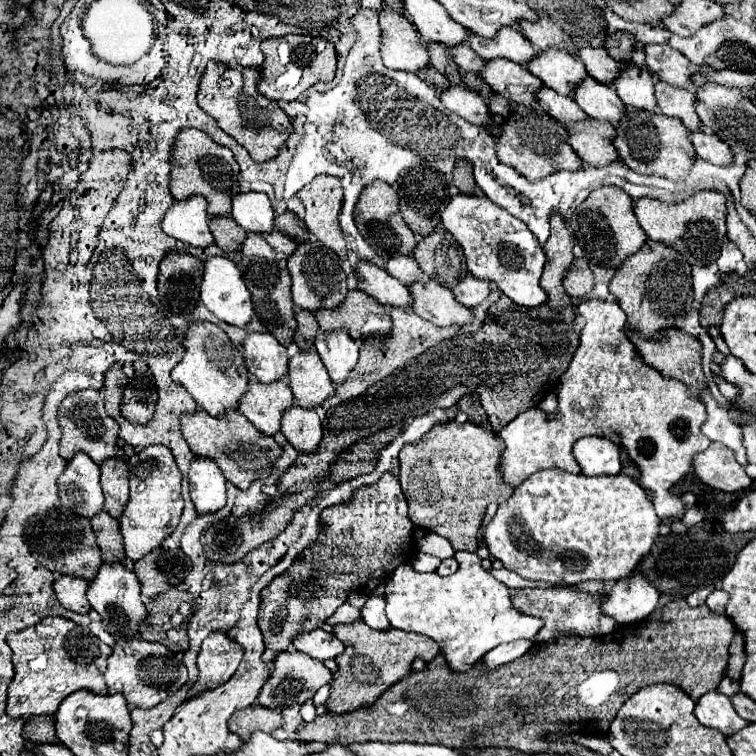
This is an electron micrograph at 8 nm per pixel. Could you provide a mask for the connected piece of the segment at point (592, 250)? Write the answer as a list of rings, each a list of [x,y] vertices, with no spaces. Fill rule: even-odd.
[[[603,185],[599,189],[595,189],[573,213],[571,217],[571,227],[575,231],[575,239],[577,243],[583,247],[585,257],[591,263],[597,263],[601,267],[611,267],[617,269],[621,265],[621,261],[625,257],[629,257],[631,253],[637,253],[647,235],[643,233],[635,213],[633,213],[633,201],[631,197],[615,187],[615,185]]]

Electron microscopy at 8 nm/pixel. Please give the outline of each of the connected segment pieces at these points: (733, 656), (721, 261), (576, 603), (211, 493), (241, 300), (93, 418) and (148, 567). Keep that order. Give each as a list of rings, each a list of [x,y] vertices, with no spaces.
[[[735,629],[733,641],[729,645],[729,665],[727,665],[727,677],[733,681],[741,679],[741,671],[745,665],[745,637],[739,629]]]
[[[725,241],[723,249],[721,249],[721,255],[717,259],[717,265],[719,265],[719,277],[725,277],[729,273],[737,273],[737,261],[741,261],[743,255],[739,251],[739,247],[733,243],[733,241]]]
[[[553,587],[553,589],[513,589],[511,591],[511,601],[515,607],[521,609],[521,613],[529,613],[535,617],[541,617],[545,621],[545,627],[535,635],[535,641],[555,641],[559,633],[571,633],[571,635],[579,635],[579,637],[595,637],[595,635],[607,635],[613,633],[618,628],[618,623],[614,619],[609,619],[601,613],[599,605],[601,605],[603,595],[589,595],[577,589],[563,589],[563,587]]]
[[[195,457],[191,461],[189,491],[197,513],[213,513],[225,505],[225,477],[215,461],[207,457]]]
[[[209,257],[205,261],[203,281],[201,281],[201,301],[221,321],[237,325],[237,327],[245,327],[249,323],[251,315],[253,315],[251,295],[249,295],[245,283],[241,279],[241,273],[239,273],[237,265],[231,259],[227,259],[227,257]]]
[[[81,389],[77,393],[67,395],[57,413],[57,421],[61,427],[61,441],[59,441],[59,451],[63,459],[71,459],[75,451],[85,451],[97,465],[105,461],[107,457],[115,455],[115,443],[117,443],[117,433],[119,425],[107,415],[103,407],[103,397],[95,389]]]
[[[157,547],[139,561],[135,561],[133,571],[141,583],[141,595],[151,599],[167,591],[171,587],[169,581],[183,581],[185,571],[189,571],[189,567],[191,561],[181,549],[169,551]]]

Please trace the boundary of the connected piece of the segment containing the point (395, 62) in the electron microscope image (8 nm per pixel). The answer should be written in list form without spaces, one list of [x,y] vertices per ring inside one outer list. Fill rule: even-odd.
[[[383,9],[379,13],[381,25],[381,59],[389,69],[417,73],[429,67],[425,43],[415,33],[415,27],[397,11]]]

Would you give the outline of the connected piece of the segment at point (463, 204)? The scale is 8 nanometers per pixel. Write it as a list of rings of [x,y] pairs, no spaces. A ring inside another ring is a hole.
[[[459,193],[449,201],[449,205],[441,213],[441,221],[463,247],[465,265],[475,277],[493,281],[511,301],[521,307],[533,309],[547,301],[547,293],[539,285],[545,265],[545,253],[537,237],[523,221],[489,201],[485,195],[465,193]]]

